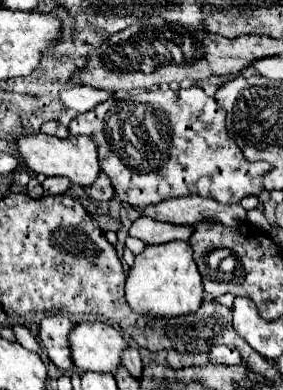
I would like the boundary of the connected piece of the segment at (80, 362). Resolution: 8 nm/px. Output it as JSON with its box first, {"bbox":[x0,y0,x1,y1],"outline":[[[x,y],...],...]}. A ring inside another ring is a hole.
{"bbox":[68,321,128,371],"outline":[[[102,321],[76,323],[68,335],[74,367],[80,371],[108,371],[120,365],[120,355],[128,347],[120,331]]]}

